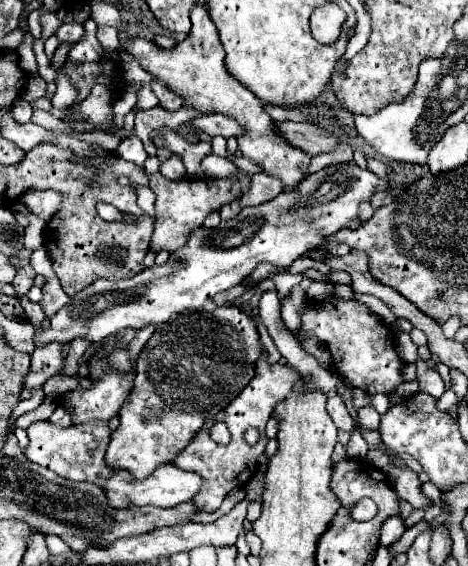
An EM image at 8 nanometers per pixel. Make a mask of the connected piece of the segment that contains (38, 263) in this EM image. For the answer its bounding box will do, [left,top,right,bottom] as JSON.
[30,248,57,280]

